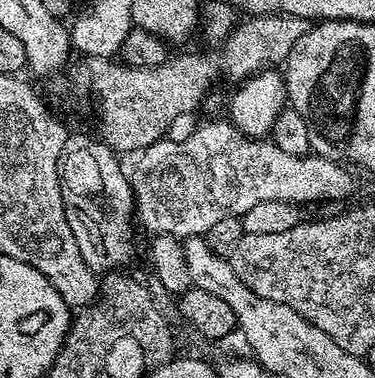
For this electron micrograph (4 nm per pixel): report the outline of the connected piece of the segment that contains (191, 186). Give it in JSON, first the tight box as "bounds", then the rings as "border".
{"bounds":[118,118,353,240],"border":[[[225,118],[213,120],[179,140],[166,138],[139,151],[120,153],[118,160],[133,190],[138,223],[142,223],[151,232],[150,235],[169,235],[180,240],[188,236],[204,236],[221,218],[244,218],[247,210],[251,210],[251,206],[259,206],[259,202],[287,200],[305,206],[308,200],[337,200],[353,188],[353,176],[345,169],[348,167],[344,163],[320,154],[287,154],[268,139],[245,135]]]}

